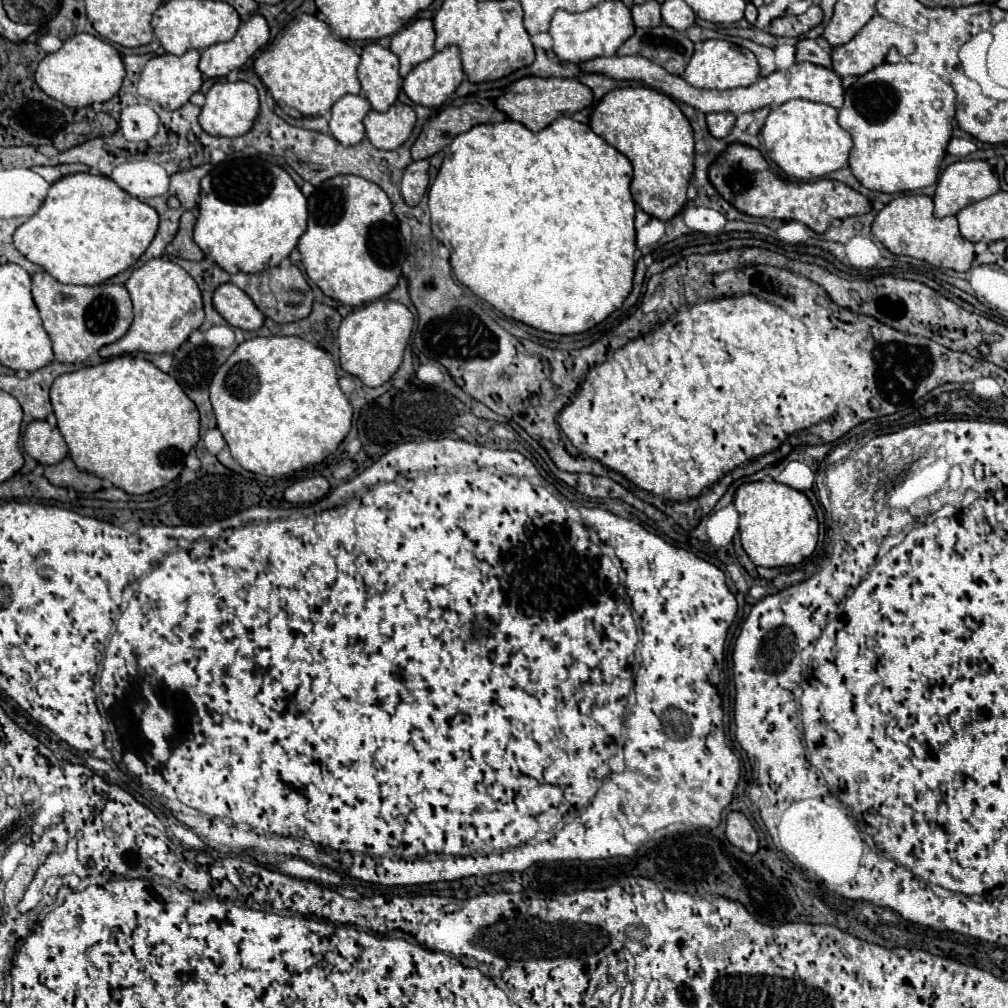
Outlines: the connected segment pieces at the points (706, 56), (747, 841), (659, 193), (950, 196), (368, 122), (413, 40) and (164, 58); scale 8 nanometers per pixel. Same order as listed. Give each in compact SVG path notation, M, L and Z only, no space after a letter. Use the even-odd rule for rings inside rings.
M704 40L694 50L682 78L694 88L706 88L706 90L710 88L728 90L738 86L750 86L758 80L758 62L756 62L756 56L746 48L738 48L726 40Z
M730 812L726 818L726 838L736 848L754 854L758 850L758 836L748 818L740 812Z
M646 86L614 88L608 94L604 94L604 98L596 104L590 116L590 128L594 130L594 134L604 138L610 146L614 146L632 162L634 176L630 182L630 192L634 202L644 212L656 216L658 220L670 220L684 208L686 190L694 172L694 132L688 118L682 114L682 110L676 106L672 98Z
M960 160L950 164L938 178L934 194L934 216L944 218L964 206L998 192L994 170L984 160Z
M396 102L388 112L370 110L364 118L366 136L380 150L394 150L404 144L414 128L414 122L414 108L402 102Z
M418 18L404 30L392 36L390 50L400 58L400 76L404 78L416 64L432 58L434 50L434 24L428 18Z
M188 50L182 56L172 56L172 54L162 54L162 56L154 56L146 62L142 74L140 74L140 82L138 82L138 94L158 102L162 108L168 110L176 110L180 106L184 106L190 96L194 92L200 90L202 86L202 72L198 68L200 62L200 52L198 50Z

